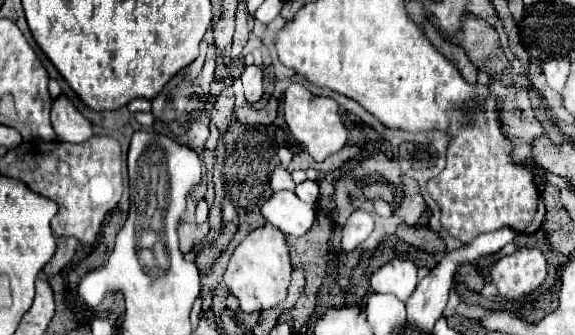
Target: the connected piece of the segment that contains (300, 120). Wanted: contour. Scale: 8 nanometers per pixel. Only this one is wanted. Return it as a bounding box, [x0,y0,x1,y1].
[284,83,348,161]

